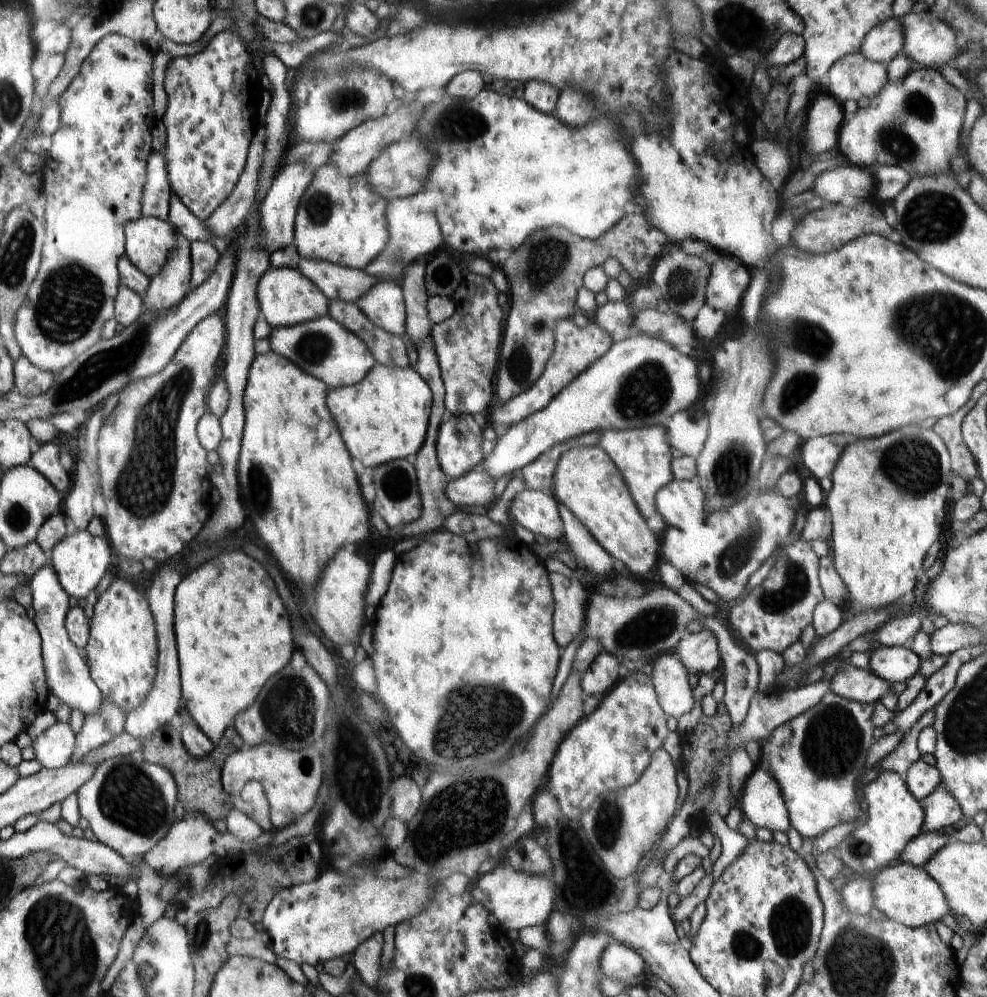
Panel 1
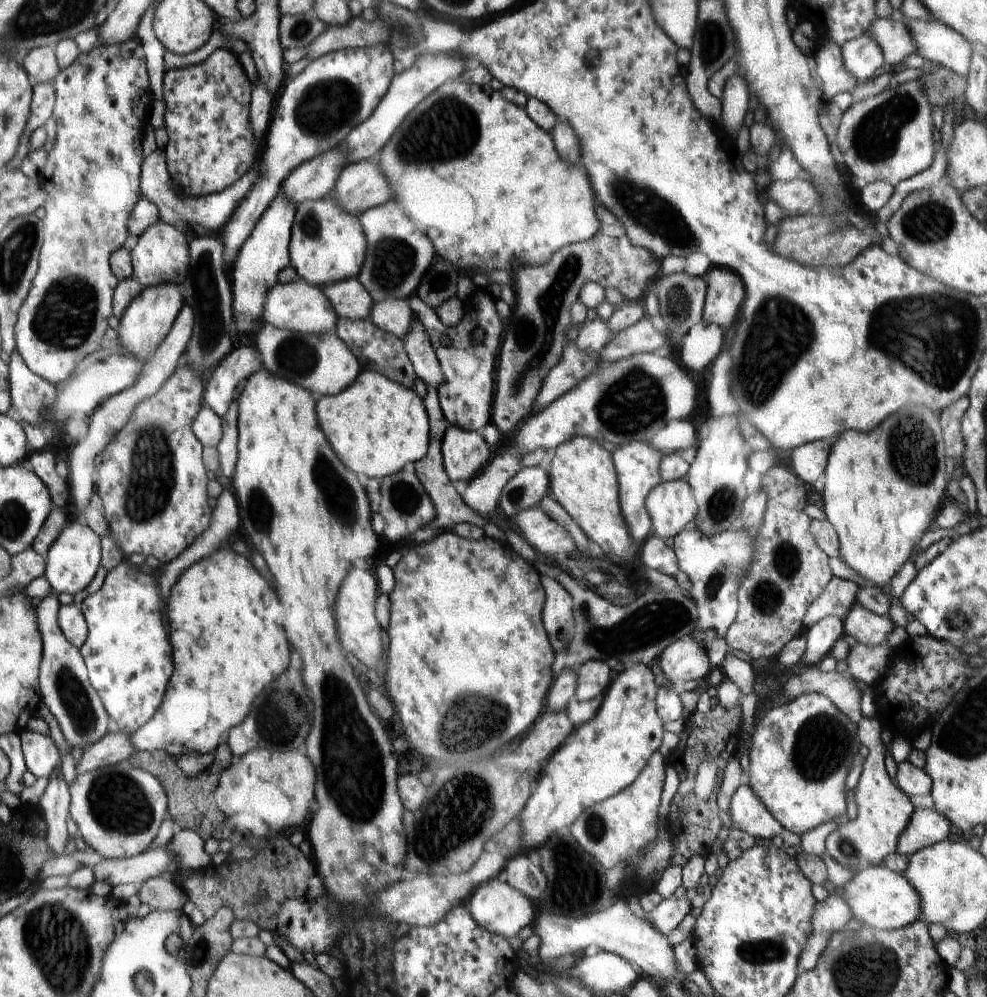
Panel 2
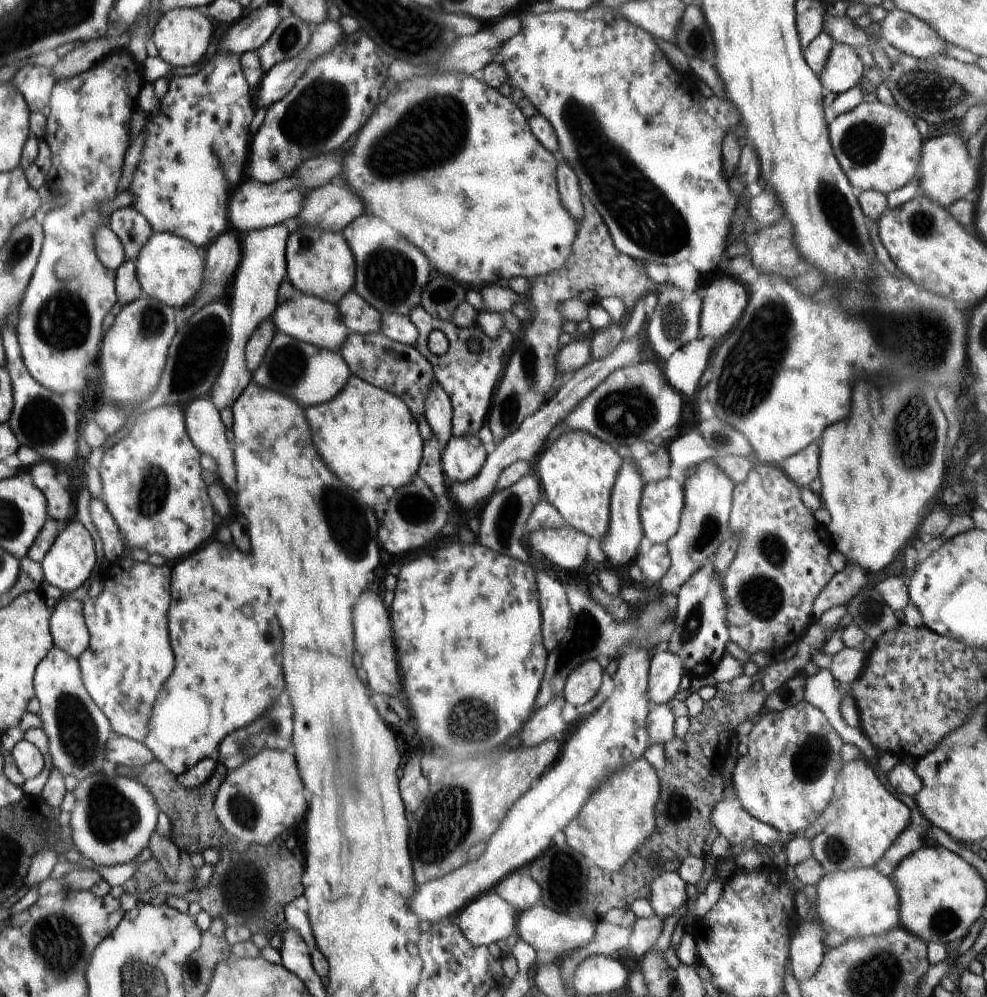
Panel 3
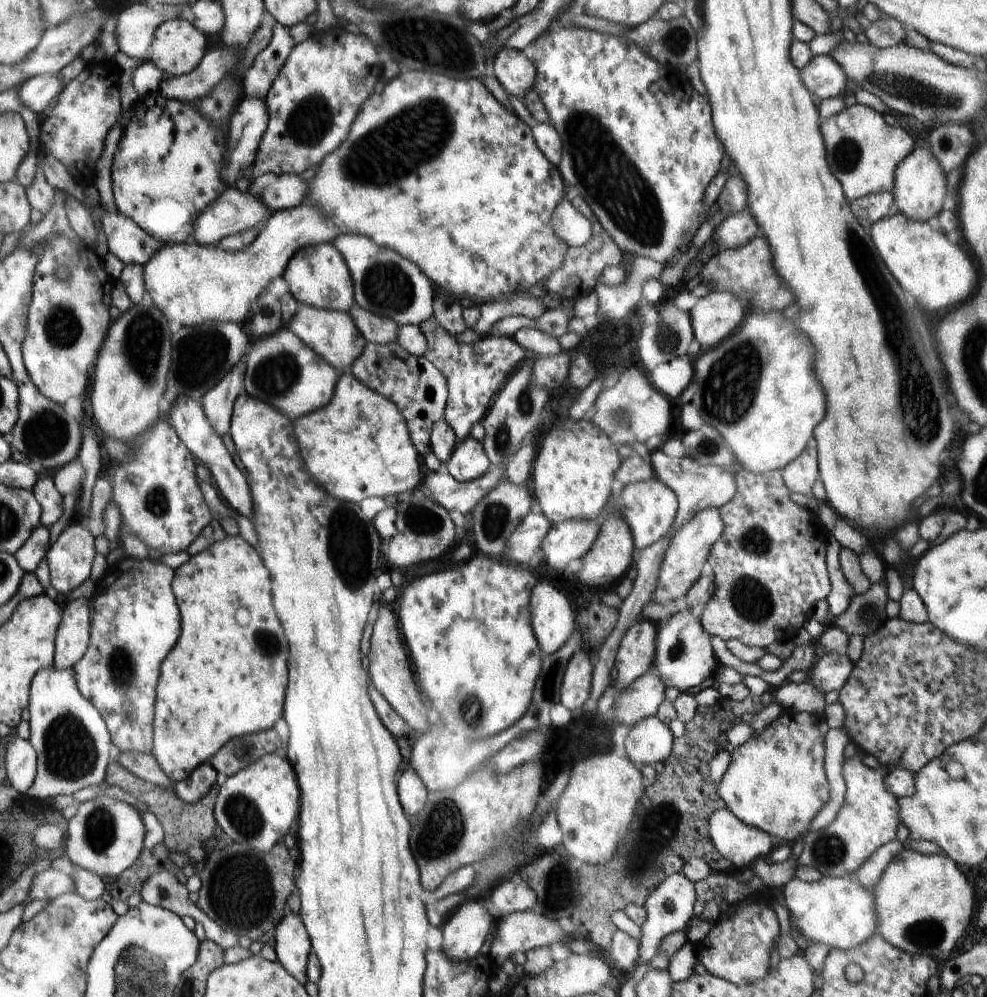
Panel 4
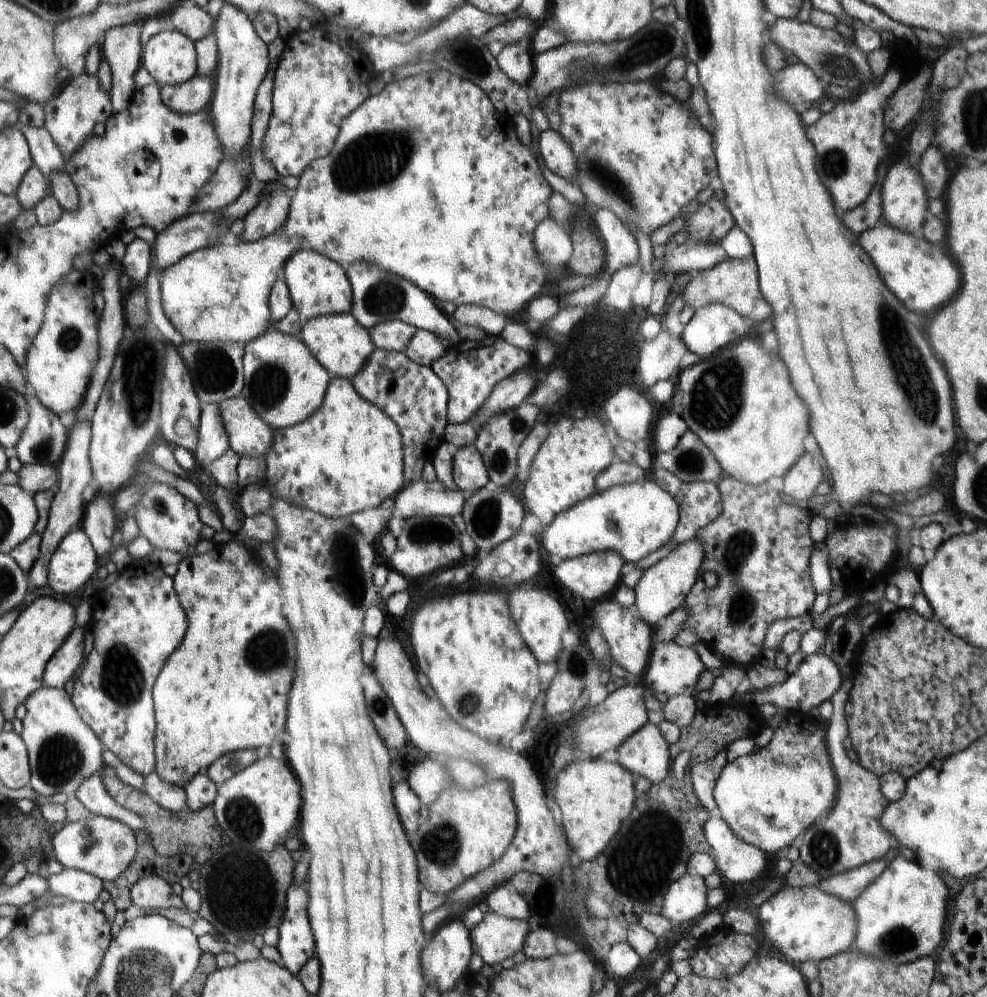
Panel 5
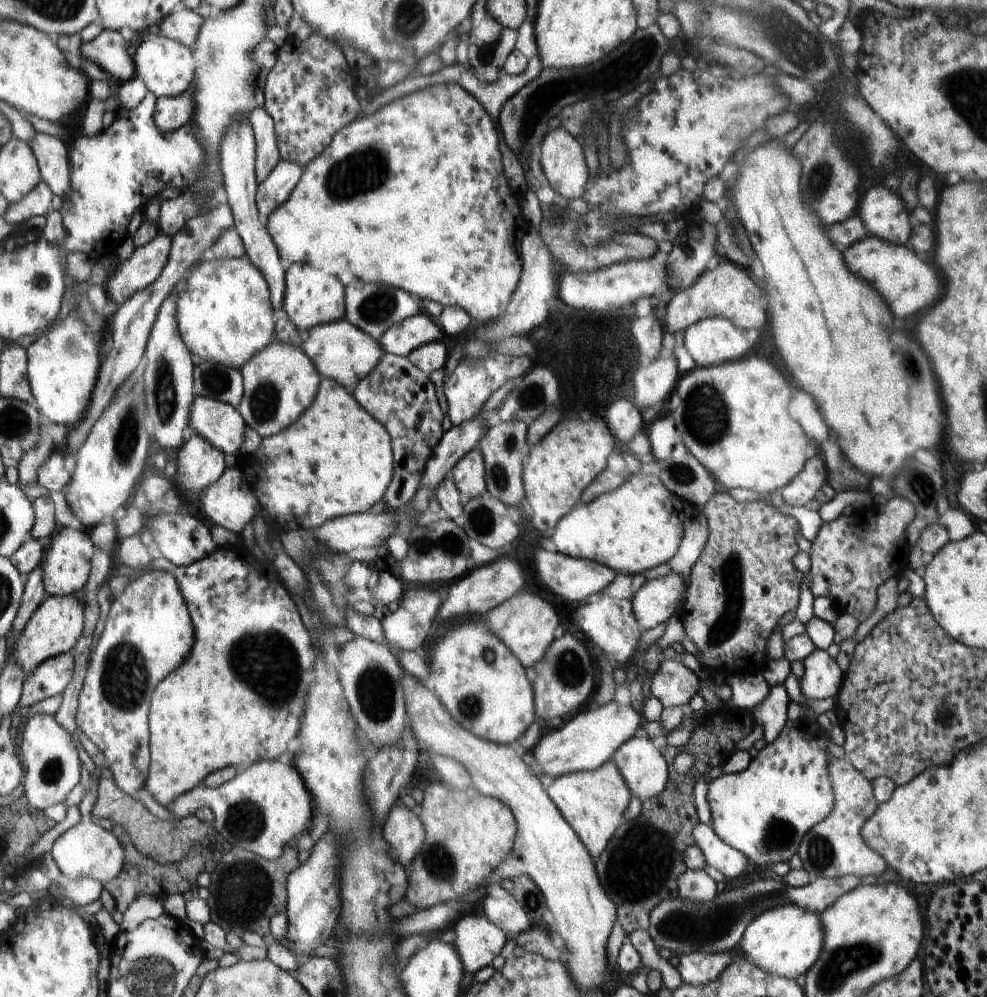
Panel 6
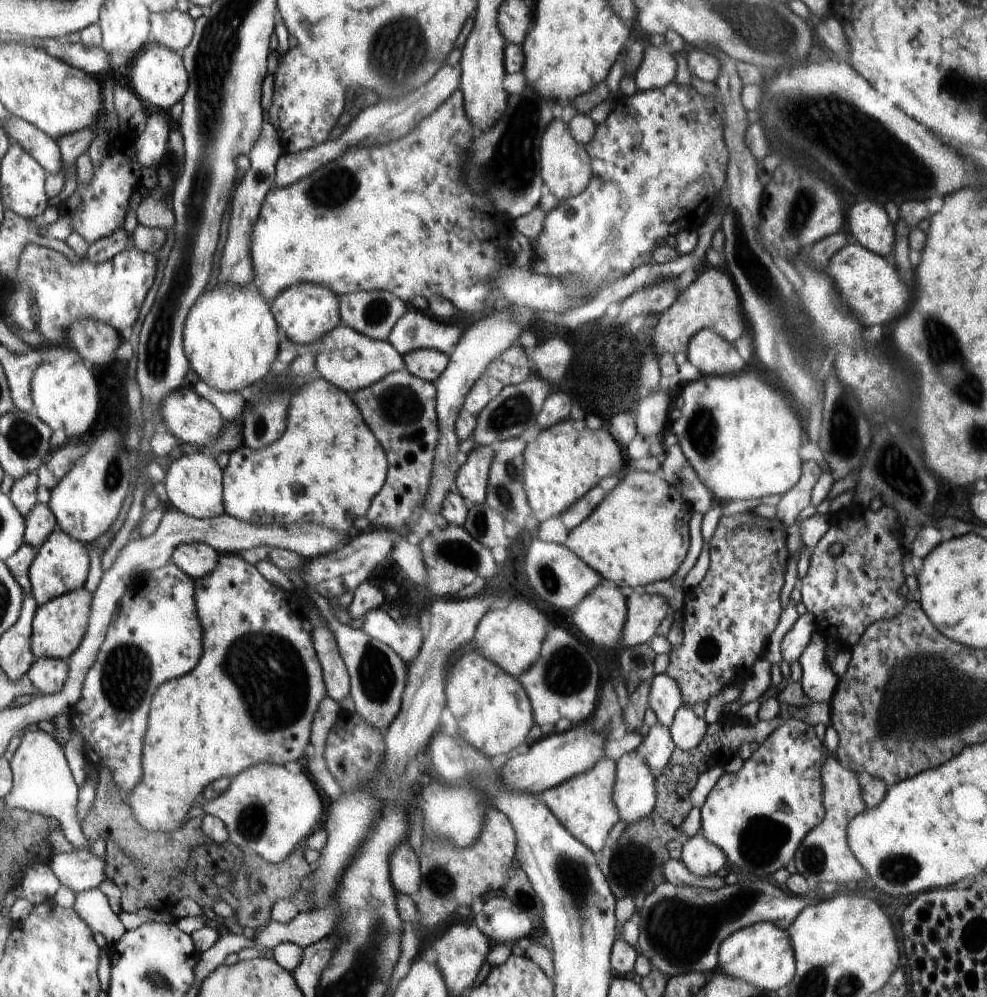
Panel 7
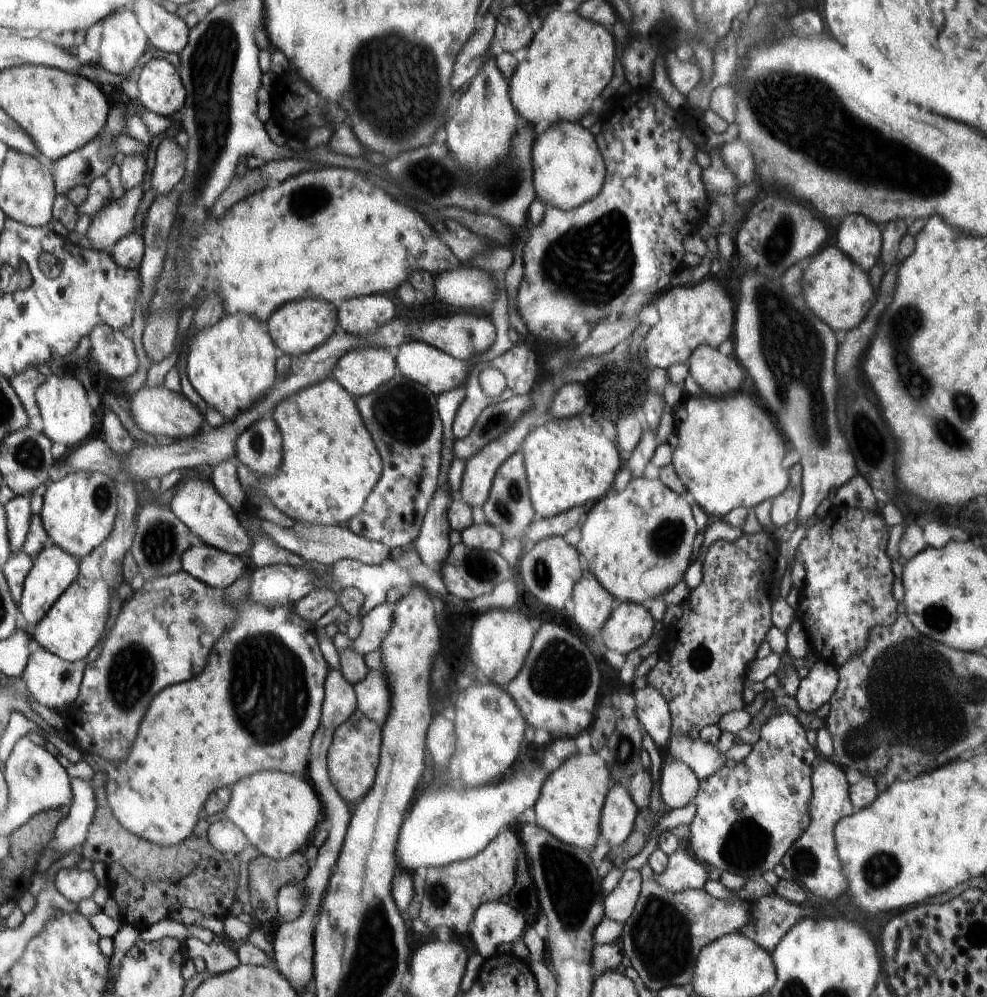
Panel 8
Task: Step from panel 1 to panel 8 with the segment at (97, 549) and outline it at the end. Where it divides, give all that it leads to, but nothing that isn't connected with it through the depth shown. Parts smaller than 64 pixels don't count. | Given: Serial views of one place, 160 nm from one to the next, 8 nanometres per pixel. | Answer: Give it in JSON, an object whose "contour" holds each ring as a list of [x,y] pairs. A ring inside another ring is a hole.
{"contour":[[[54,544],[51,547],[43,548],[33,562],[31,572],[27,574],[23,596],[18,603],[20,612],[30,626],[36,626],[43,620],[44,615],[56,600],[78,580],[80,570],[78,560]]]}

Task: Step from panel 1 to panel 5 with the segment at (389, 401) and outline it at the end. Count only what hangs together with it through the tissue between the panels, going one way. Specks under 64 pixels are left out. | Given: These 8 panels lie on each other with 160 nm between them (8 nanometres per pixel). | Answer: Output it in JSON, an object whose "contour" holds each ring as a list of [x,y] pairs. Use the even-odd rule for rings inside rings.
{"contour":[[[342,377],[331,379],[323,404],[316,414],[312,413],[299,425],[274,430],[274,441],[265,454],[263,479],[271,492],[272,501],[282,499],[298,508],[335,519],[374,509],[386,498],[396,496],[406,484],[403,439],[399,426],[383,410],[361,396],[351,381]]]}

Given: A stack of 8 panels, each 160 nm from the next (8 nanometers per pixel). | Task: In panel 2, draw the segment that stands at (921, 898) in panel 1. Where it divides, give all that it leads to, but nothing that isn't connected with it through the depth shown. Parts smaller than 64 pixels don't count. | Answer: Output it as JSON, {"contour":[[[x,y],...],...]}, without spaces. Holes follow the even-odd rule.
{"contour":[[[883,865],[869,866],[854,873],[852,879],[841,889],[851,916],[866,928],[888,932],[908,926],[919,918],[920,899],[908,879]]]}

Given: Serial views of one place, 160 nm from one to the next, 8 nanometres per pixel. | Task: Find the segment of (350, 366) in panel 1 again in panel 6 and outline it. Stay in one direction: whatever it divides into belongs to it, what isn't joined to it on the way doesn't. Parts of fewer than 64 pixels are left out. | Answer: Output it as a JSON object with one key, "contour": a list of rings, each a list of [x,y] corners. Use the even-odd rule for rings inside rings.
{"contour":[[[278,337],[262,353],[255,354],[239,373],[243,378],[243,397],[241,405],[237,408],[243,415],[244,422],[247,426],[256,430],[260,438],[272,437],[287,429],[288,426],[296,422],[296,418],[312,404],[316,393],[319,390],[319,384],[322,377],[316,370],[311,358],[302,353],[300,348],[283,343]]]}

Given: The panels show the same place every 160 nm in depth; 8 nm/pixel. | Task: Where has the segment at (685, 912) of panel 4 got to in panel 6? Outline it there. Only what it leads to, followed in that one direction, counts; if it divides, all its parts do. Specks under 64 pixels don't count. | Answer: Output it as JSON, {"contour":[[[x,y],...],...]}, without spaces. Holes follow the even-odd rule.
{"contour":[[[704,867],[686,869],[677,879],[679,896],[691,901],[712,900],[716,892],[716,881],[706,873]]]}

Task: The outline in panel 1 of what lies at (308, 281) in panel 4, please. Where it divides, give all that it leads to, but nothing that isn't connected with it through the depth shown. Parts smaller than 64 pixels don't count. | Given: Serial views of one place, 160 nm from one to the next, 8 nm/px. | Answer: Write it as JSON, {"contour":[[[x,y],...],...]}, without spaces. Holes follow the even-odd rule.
{"contour":[[[326,163],[312,175],[310,188],[299,202],[295,217],[295,249],[302,259],[328,261],[364,271],[387,247],[390,237],[387,231],[388,201],[371,190],[364,173],[344,176],[332,163]]]}

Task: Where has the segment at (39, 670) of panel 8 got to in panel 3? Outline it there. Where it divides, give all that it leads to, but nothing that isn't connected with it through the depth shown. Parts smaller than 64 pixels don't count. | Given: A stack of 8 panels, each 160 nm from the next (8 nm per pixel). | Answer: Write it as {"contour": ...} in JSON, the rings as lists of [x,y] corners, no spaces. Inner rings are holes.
{"contour":[[[68,597],[54,605],[54,609],[51,631],[56,646],[75,659],[80,658],[90,648],[88,640],[91,640],[91,634],[86,630],[87,624],[84,624],[85,616],[82,616],[82,602]]]}

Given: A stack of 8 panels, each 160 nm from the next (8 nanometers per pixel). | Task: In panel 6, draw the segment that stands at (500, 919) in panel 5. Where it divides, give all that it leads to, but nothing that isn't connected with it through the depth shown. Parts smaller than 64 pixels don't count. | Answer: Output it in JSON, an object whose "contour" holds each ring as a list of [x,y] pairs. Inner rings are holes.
{"contour":[[[461,915],[456,921],[449,937],[461,960],[464,974],[468,972],[474,976],[480,969],[492,965],[492,960],[496,958],[508,941],[508,934],[494,926],[486,917]]]}

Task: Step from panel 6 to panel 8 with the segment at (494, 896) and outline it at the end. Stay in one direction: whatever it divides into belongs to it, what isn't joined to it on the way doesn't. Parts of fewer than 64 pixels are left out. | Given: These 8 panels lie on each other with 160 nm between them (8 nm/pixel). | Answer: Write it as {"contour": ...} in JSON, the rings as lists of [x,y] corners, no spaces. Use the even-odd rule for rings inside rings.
{"contour":[[[503,899],[480,905],[474,913],[470,931],[478,954],[488,959],[500,944],[516,940],[527,926],[526,917]]]}

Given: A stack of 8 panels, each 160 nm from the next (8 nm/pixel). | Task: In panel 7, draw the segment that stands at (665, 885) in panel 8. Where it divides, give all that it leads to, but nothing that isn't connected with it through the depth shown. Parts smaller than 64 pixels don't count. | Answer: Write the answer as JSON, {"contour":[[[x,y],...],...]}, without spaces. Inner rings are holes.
{"contour":[[[701,831],[684,841],[680,861],[698,878],[716,875],[728,863],[724,851],[708,842]]]}

